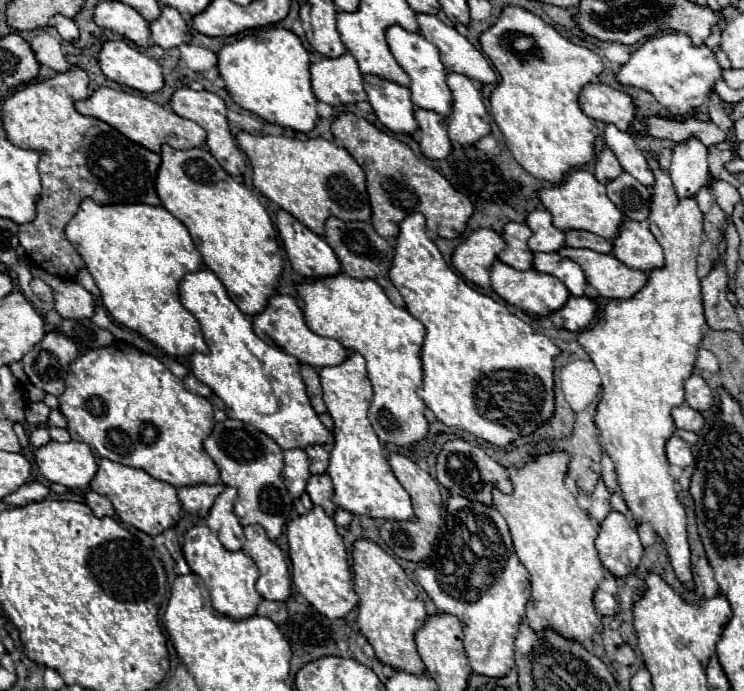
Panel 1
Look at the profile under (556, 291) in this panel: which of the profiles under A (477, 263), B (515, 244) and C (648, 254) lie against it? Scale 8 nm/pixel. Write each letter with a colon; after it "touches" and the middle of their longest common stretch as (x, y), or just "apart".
A: touches (489, 272)
B: touches (513, 266)
C: apart

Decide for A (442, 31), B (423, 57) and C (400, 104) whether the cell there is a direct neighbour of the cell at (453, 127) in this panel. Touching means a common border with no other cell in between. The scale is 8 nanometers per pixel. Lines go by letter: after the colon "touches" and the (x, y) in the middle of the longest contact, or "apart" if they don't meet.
A: touches (463, 74)
B: touches (450, 92)
C: apart

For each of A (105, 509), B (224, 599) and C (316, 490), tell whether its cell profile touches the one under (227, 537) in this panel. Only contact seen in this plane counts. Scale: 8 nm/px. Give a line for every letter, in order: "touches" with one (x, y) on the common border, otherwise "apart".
A: apart
B: touches (218, 538)
C: apart

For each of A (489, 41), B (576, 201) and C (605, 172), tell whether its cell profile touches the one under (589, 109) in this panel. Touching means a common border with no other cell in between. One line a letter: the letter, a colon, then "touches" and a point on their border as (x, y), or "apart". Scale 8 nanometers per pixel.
A: touches (578, 103)
B: apart
C: apart

